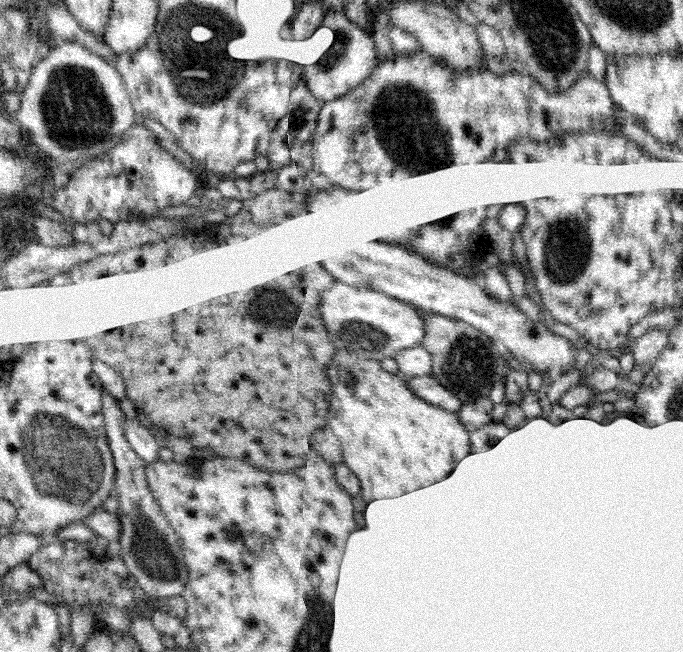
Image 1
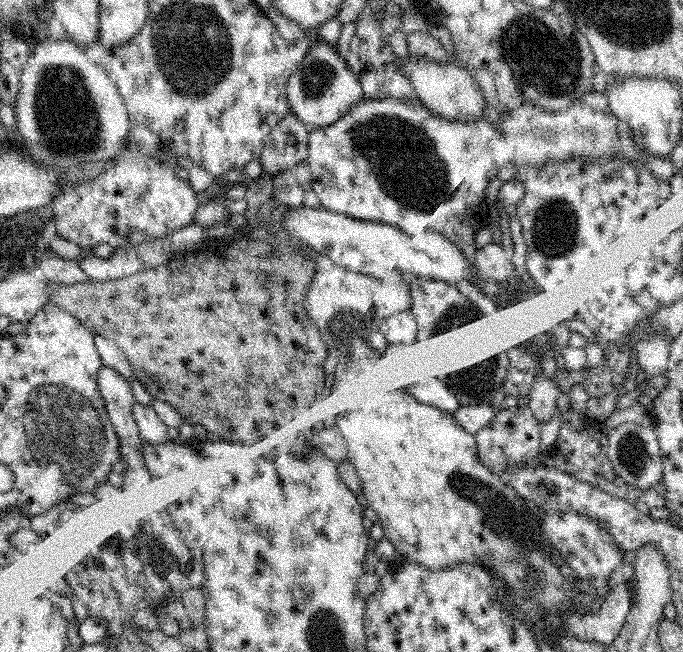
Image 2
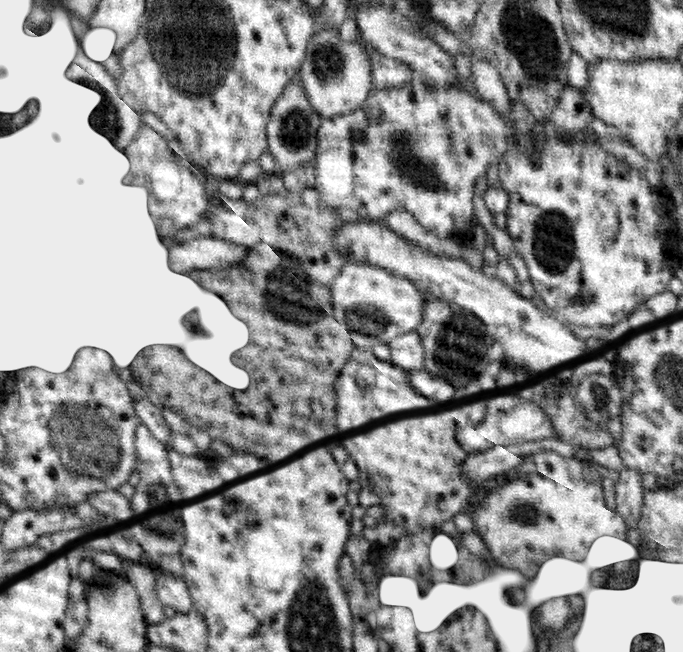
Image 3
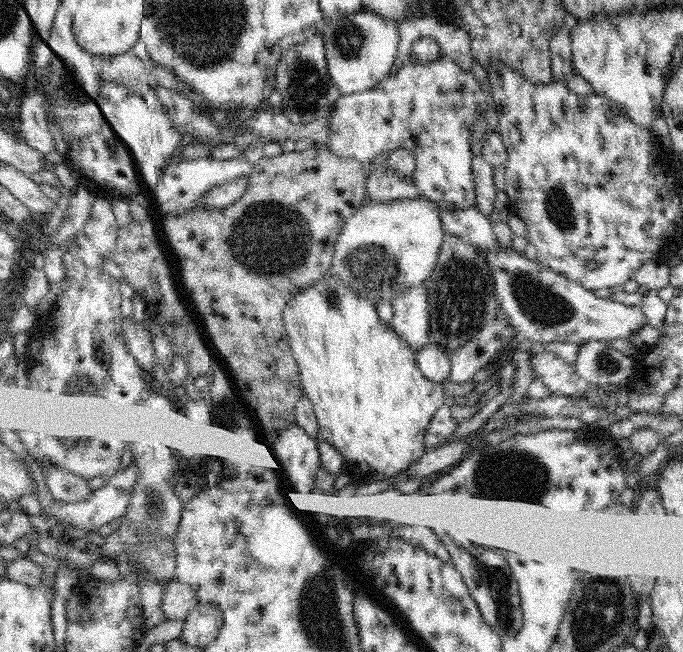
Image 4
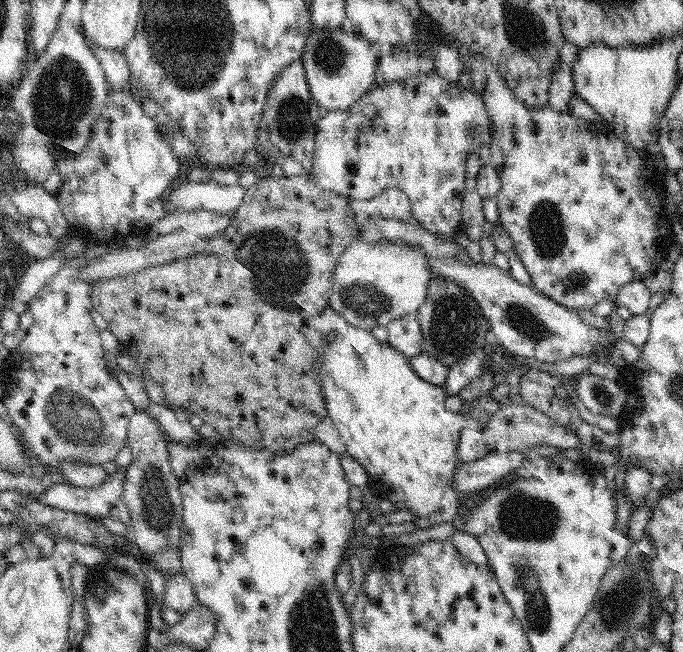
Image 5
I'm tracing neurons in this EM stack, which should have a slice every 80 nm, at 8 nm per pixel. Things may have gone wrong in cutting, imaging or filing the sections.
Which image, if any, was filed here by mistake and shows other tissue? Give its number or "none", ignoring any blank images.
none

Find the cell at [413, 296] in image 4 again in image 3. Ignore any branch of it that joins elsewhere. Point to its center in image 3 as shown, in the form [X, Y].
[407, 352]

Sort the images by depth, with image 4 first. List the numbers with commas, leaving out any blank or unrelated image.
4, 5, 3, 1, 2

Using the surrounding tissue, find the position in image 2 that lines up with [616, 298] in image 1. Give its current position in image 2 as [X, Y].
[618, 291]

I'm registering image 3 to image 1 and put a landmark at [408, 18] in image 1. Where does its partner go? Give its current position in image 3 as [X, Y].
[399, 54]

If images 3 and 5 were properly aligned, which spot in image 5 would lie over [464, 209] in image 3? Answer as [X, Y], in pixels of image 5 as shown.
[460, 202]

